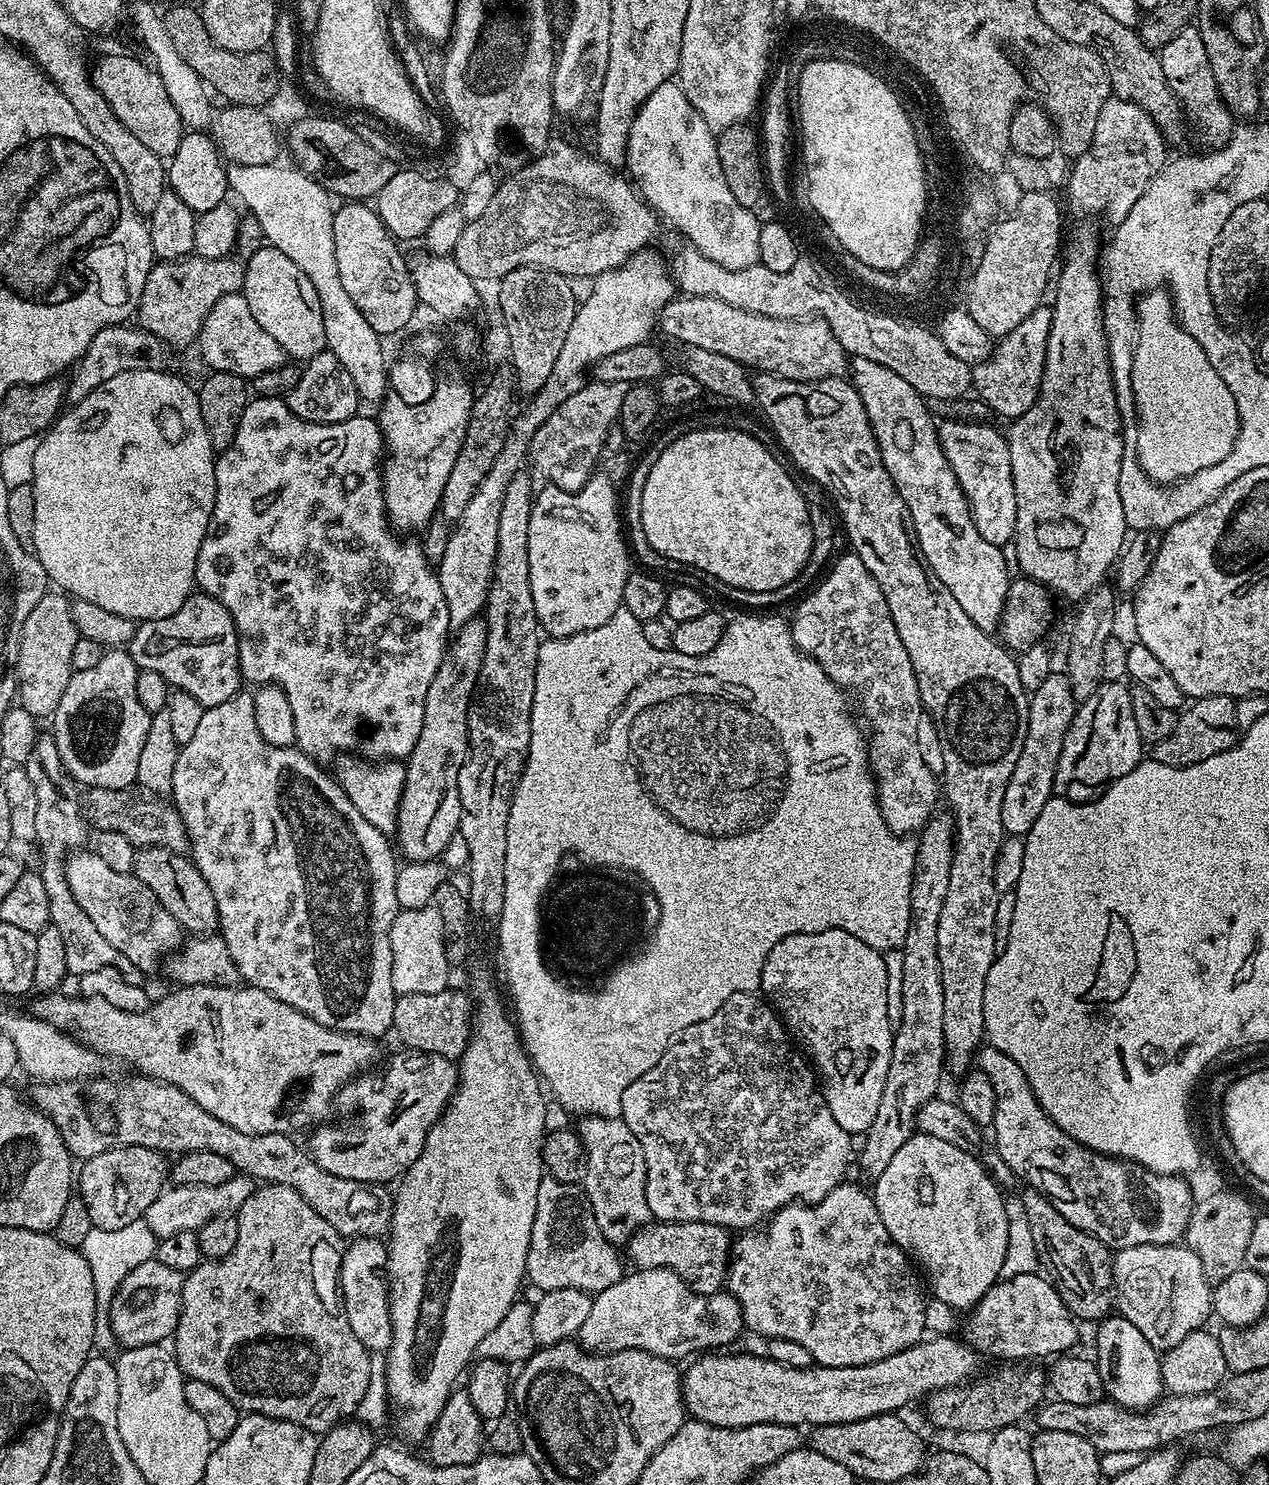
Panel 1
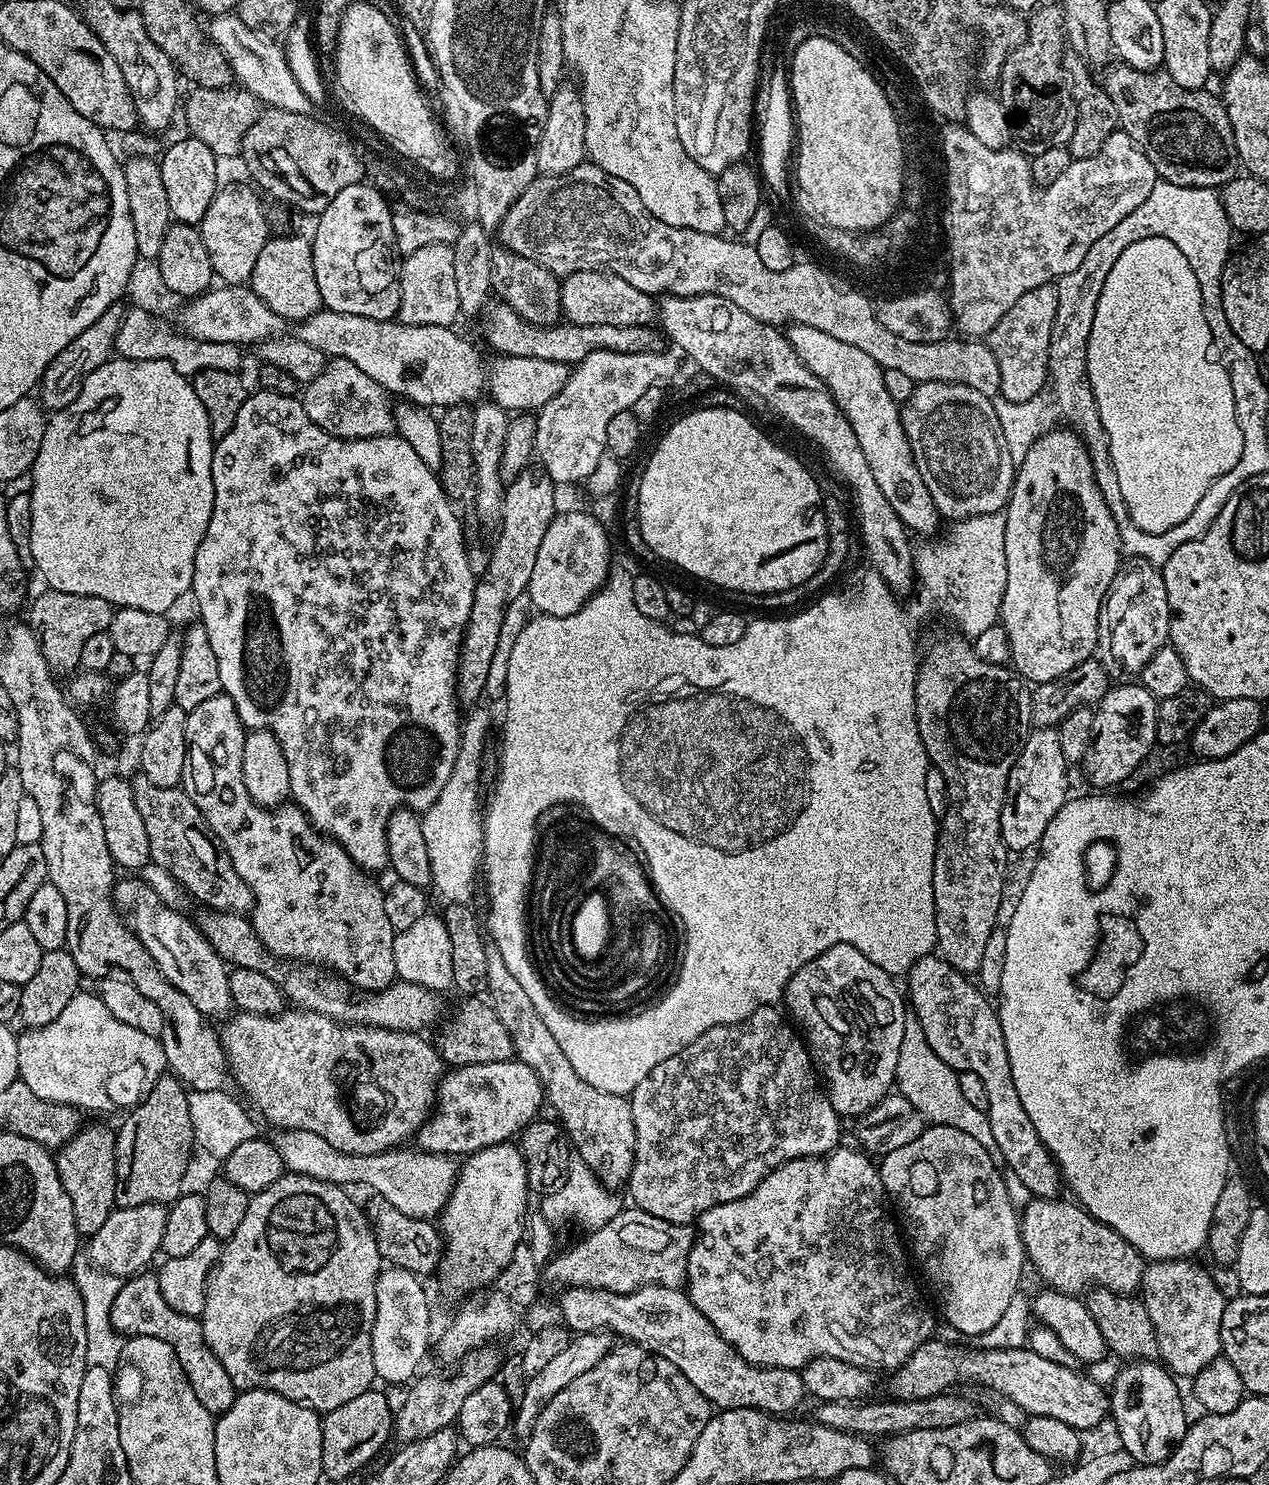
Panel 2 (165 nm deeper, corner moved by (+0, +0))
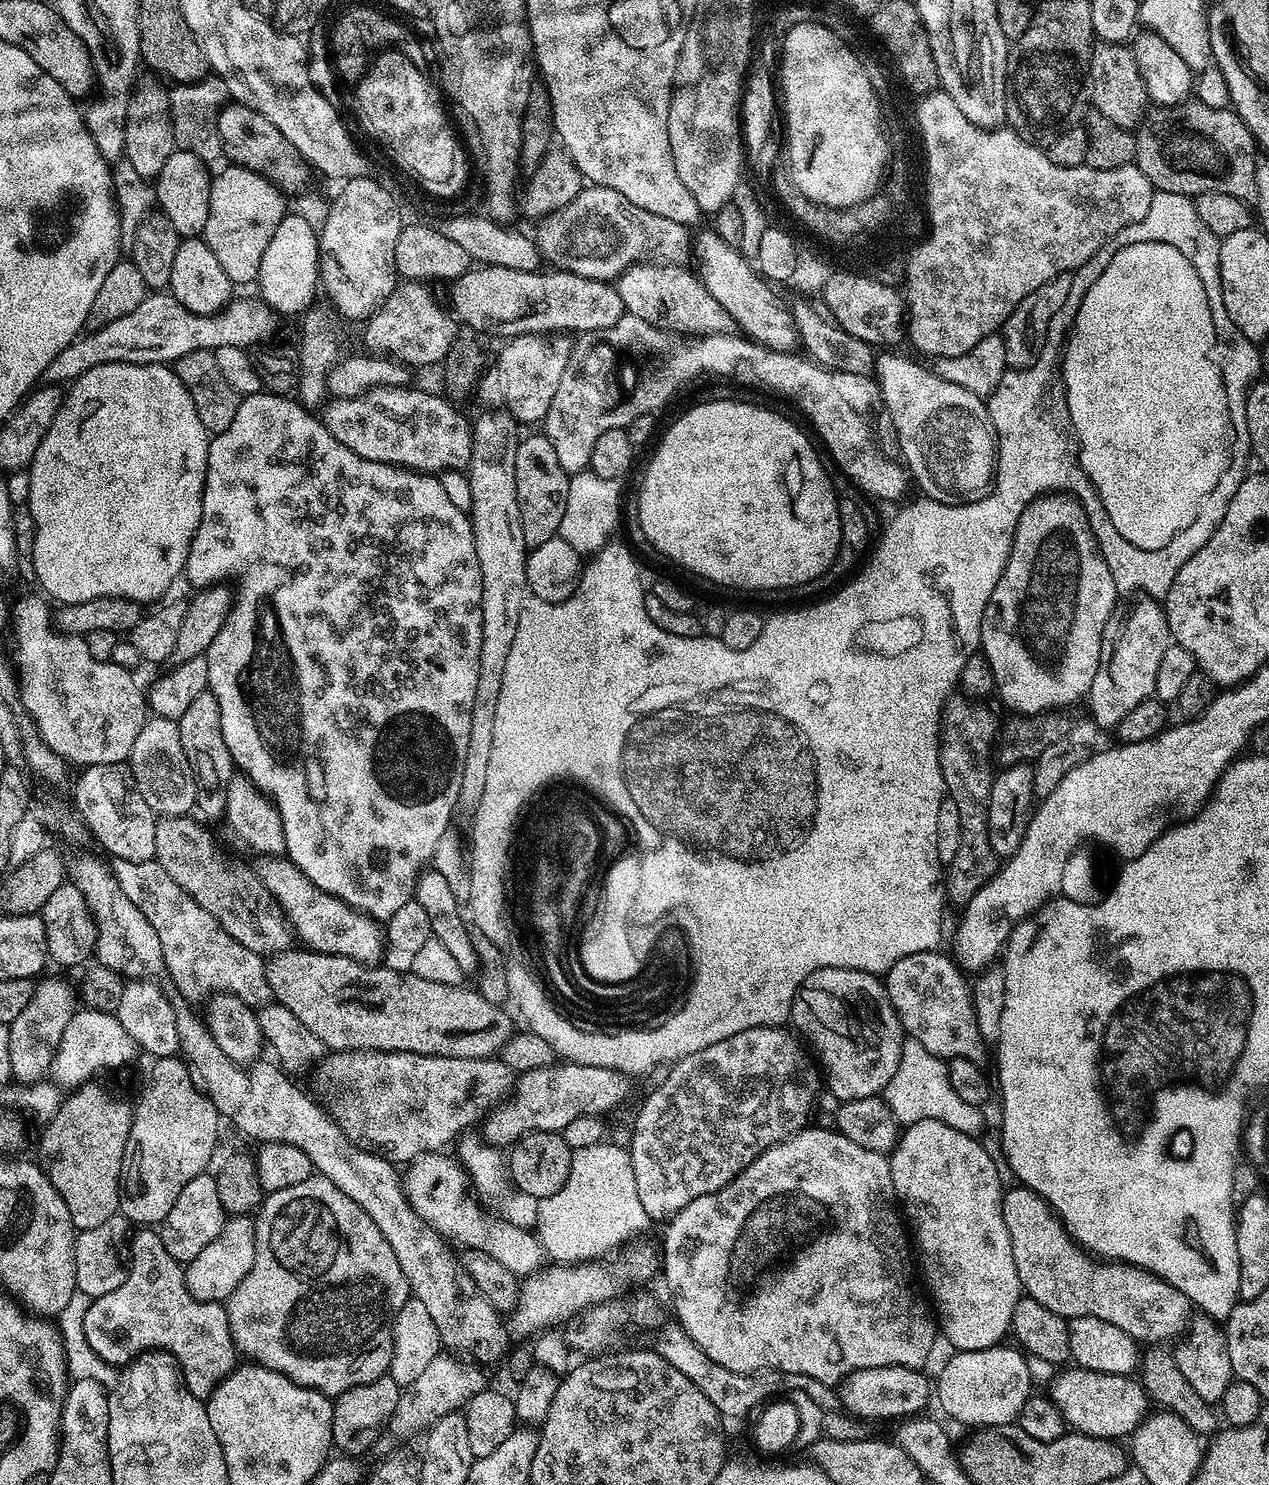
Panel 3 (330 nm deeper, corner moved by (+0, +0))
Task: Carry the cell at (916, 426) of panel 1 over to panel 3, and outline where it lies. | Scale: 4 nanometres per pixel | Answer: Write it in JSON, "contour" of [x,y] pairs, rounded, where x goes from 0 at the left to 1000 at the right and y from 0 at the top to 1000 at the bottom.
{"contour":[[[557,155],[545,160],[544,172],[547,178],[548,175],[547,180],[556,195],[566,201],[566,206],[575,211],[578,219],[589,228],[611,237],[623,237],[628,234],[629,228],[622,203],[618,203],[608,195],[611,193],[599,185],[593,176],[582,167],[574,166],[564,156]]]}

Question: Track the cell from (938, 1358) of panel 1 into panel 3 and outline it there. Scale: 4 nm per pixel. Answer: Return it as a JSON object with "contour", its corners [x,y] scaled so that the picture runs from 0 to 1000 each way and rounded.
{"contour":[[[842,920],[836,924],[838,925],[836,927],[835,925],[827,933],[827,941],[838,952],[842,962],[879,971],[883,969],[882,967],[891,968],[895,962],[905,956],[906,941],[898,929],[868,925],[865,923],[856,923],[850,920]]]}

